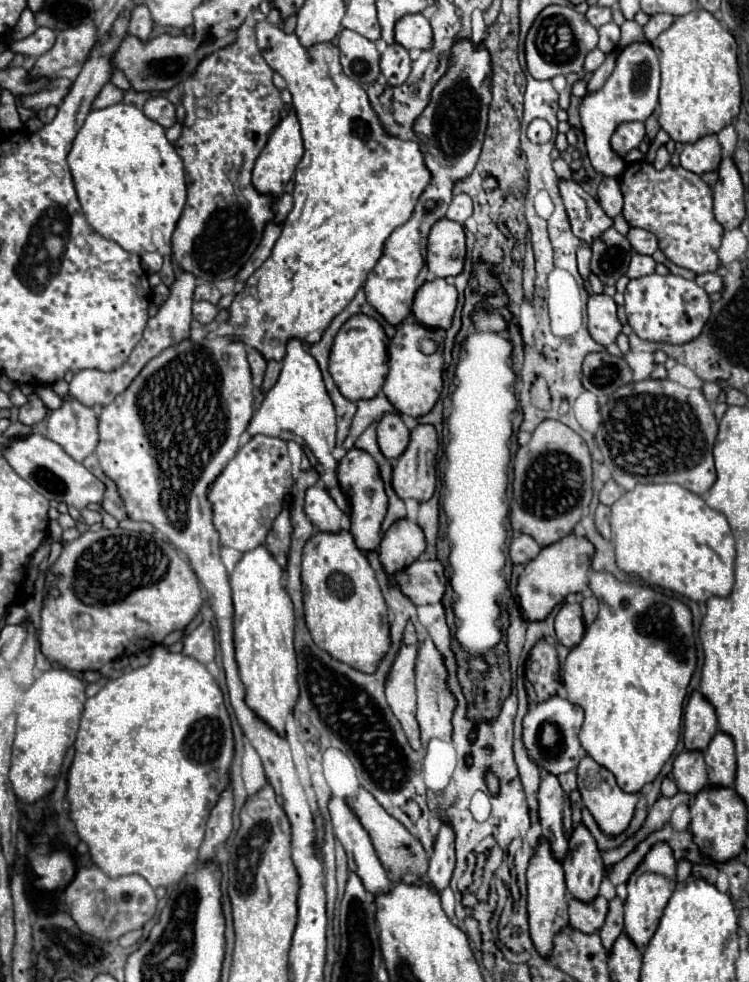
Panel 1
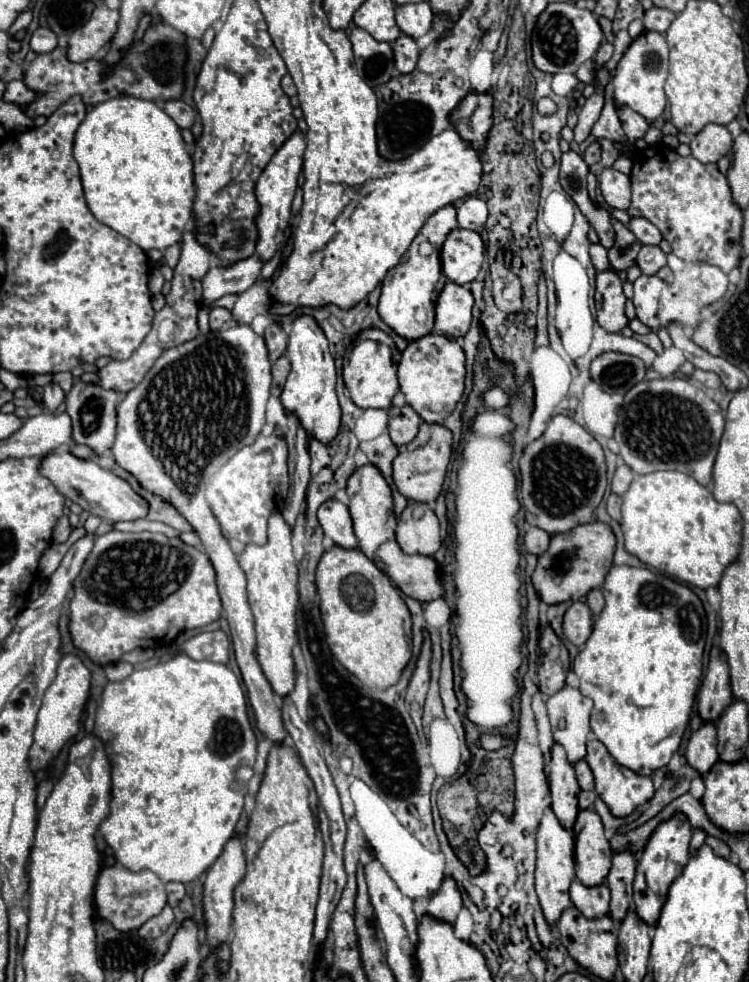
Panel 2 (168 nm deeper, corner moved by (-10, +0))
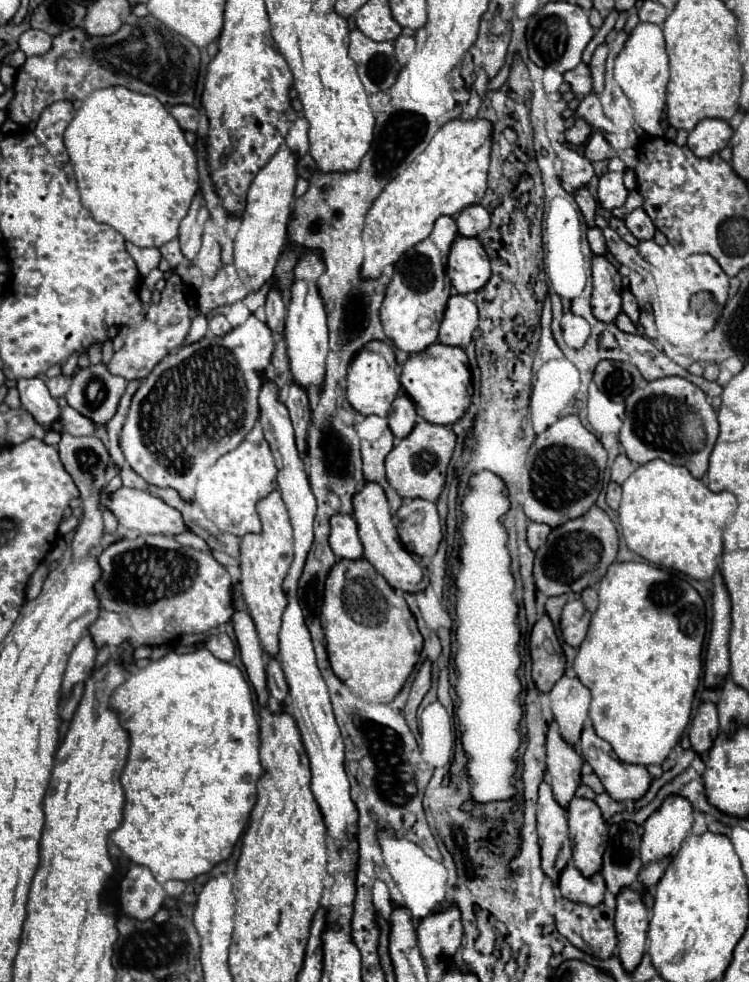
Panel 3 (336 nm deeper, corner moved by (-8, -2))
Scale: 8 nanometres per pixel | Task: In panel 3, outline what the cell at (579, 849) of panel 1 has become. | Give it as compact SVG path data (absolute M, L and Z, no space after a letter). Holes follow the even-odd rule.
M574 797L568 803L568 823L572 839L572 861L584 877L592 877L602 869L602 855L608 841L608 825L600 807L590 799Z

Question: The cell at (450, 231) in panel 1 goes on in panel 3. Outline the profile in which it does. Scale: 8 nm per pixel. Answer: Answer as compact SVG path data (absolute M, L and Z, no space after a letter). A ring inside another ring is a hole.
M458 237L454 241L446 271L452 287L462 295L470 291L480 291L492 275L490 259L482 249L480 241L468 237Z

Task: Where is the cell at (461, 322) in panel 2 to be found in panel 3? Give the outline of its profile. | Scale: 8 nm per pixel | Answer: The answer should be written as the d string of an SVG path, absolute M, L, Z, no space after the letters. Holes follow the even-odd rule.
M452 295L440 325L438 341L444 345L466 347L478 329L478 307L466 295Z

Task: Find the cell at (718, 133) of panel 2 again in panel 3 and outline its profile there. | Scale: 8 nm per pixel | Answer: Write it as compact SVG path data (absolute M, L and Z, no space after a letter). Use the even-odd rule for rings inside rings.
M702 119L688 133L688 147L696 157L710 157L728 145L732 133L732 127L722 119Z

